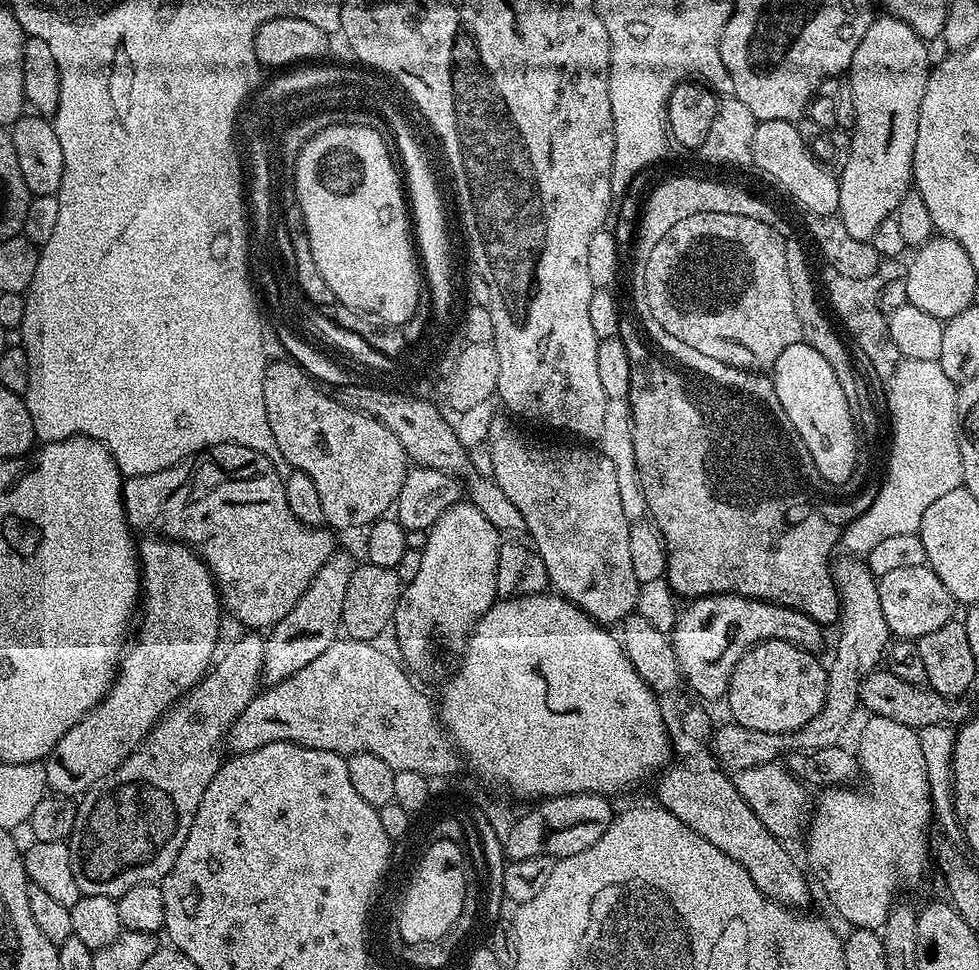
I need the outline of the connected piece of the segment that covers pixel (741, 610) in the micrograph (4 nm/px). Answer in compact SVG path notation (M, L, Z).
M729 592L721 596L697 596L683 606L671 628L670 639L677 666L683 683L689 684L704 700L723 701L728 694L728 683L738 666L738 662L756 644L767 640L785 640L787 644L798 646L804 652L820 654L824 648L825 629L814 618L802 614L793 608L787 608L767 600L751 600L748 596L731 596Z

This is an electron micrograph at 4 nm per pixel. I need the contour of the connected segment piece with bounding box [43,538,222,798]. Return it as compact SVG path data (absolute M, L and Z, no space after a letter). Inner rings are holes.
M167 538L148 539L152 540L138 544L142 595L136 641L123 649L108 695L60 739L43 761L53 793L76 798L100 783L147 740L160 717L213 667L222 605L212 572L187 544Z

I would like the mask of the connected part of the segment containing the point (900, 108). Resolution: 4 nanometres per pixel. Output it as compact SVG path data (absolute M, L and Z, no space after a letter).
M889 14L881 15L882 16L877 15L875 19L873 19L870 30L866 30L866 34L862 37L862 42L858 42L858 50L854 50L852 65L850 65L846 73L846 79L854 94L856 122L850 129L852 138L850 158L846 162L844 169L838 173L840 182L840 189L838 190L838 206L840 207L840 211L838 218L846 226L846 231L848 231L853 238L866 241L871 241L874 230L878 230L878 225L882 222L886 222L886 218L895 213L898 202L902 202L904 195L913 187L912 159L914 158L914 138L918 138L918 109L922 107L922 94L926 94L926 82L928 81L928 73L930 71L930 63L928 64L929 45L926 43L925 39L920 37L906 22L900 21L898 17Z

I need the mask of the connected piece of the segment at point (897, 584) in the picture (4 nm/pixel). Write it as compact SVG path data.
M927 564L899 568L882 574L876 581L878 586L878 602L882 602L882 618L886 618L886 626L893 637L901 640L918 641L933 630L946 626L954 618L952 612L958 608L950 590L942 586L942 578L934 574Z

